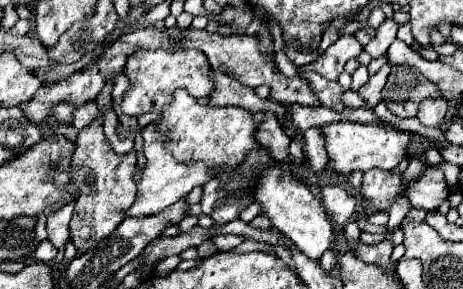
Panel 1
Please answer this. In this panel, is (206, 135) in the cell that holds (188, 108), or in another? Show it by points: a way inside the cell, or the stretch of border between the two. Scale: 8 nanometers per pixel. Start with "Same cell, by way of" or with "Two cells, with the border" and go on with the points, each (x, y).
Same cell, by way of (191, 126)

